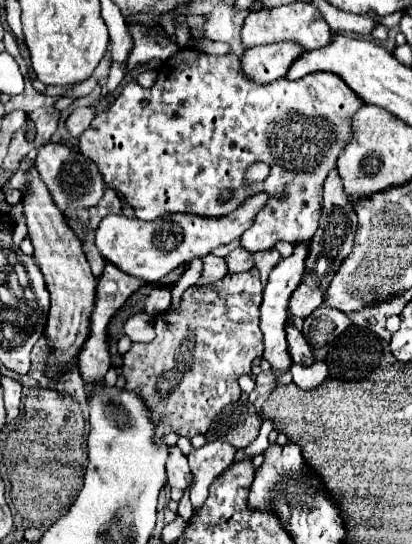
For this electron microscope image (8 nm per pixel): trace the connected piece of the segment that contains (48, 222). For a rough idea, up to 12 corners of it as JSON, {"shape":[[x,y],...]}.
{"shape":[[26,169],[24,217],[50,291],[58,379],[90,333],[96,283],[82,241]]}

